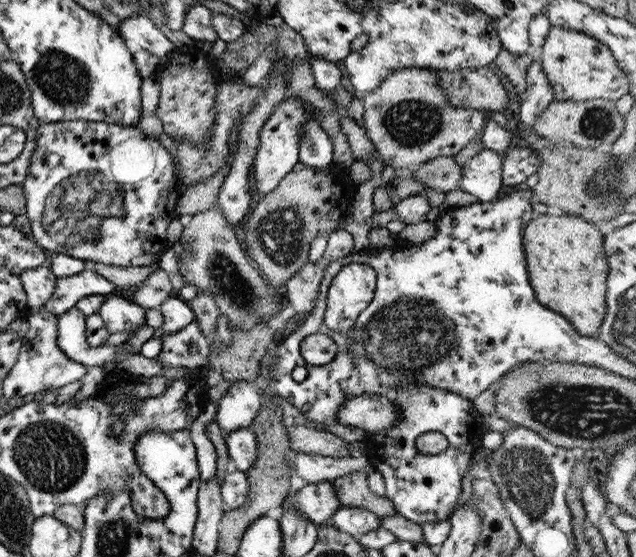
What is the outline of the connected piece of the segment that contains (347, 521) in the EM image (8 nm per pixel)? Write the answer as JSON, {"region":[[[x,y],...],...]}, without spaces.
{"region":[[[338,508],[330,517],[330,522],[336,530],[342,530],[352,537],[378,529],[378,516],[370,510],[362,508]]]}

